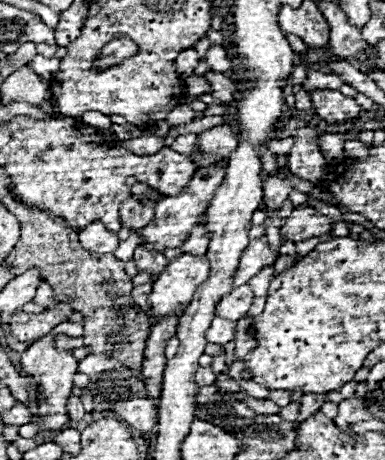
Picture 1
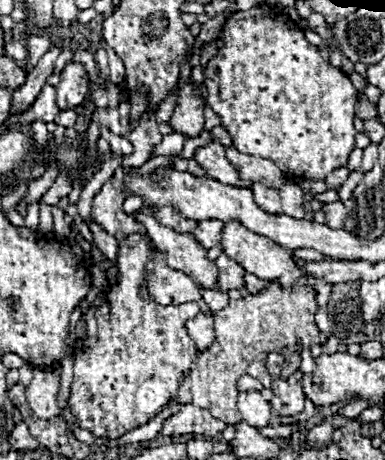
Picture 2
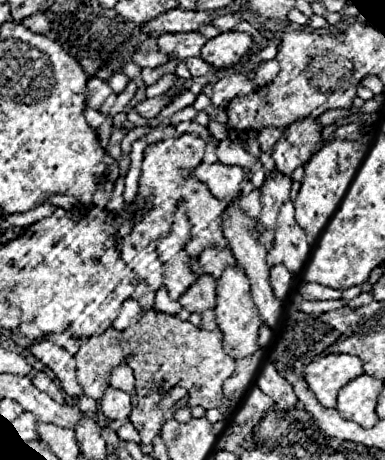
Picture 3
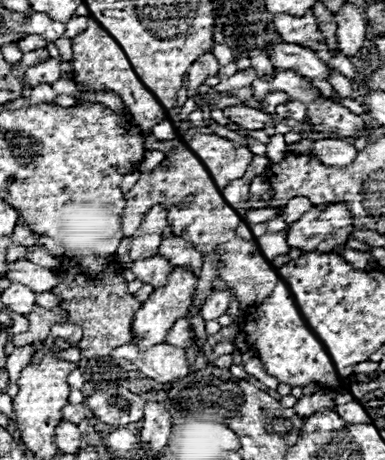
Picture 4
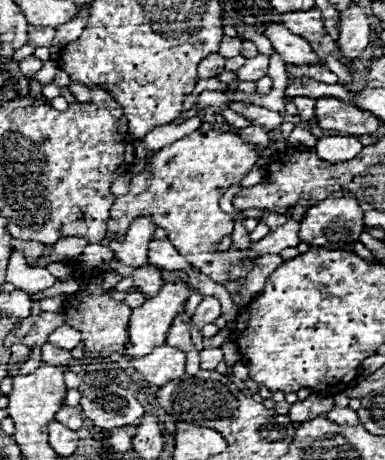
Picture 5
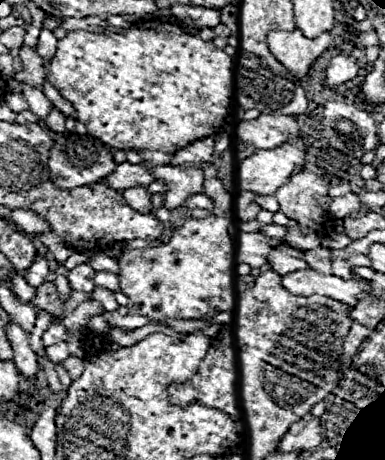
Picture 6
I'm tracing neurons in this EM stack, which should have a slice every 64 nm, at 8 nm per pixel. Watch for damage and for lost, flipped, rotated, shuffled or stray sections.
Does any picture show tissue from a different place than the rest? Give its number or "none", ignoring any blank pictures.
none

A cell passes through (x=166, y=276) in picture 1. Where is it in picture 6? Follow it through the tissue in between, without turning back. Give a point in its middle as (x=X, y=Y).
(x=262, y=171)

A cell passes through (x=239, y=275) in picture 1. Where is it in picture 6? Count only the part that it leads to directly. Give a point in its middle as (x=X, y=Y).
(x=126, y=174)

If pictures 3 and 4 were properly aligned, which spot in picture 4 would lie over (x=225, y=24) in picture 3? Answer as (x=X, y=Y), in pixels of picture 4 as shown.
(x=347, y=96)

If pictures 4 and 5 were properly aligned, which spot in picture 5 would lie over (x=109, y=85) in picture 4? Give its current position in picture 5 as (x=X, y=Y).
(x=103, y=90)

